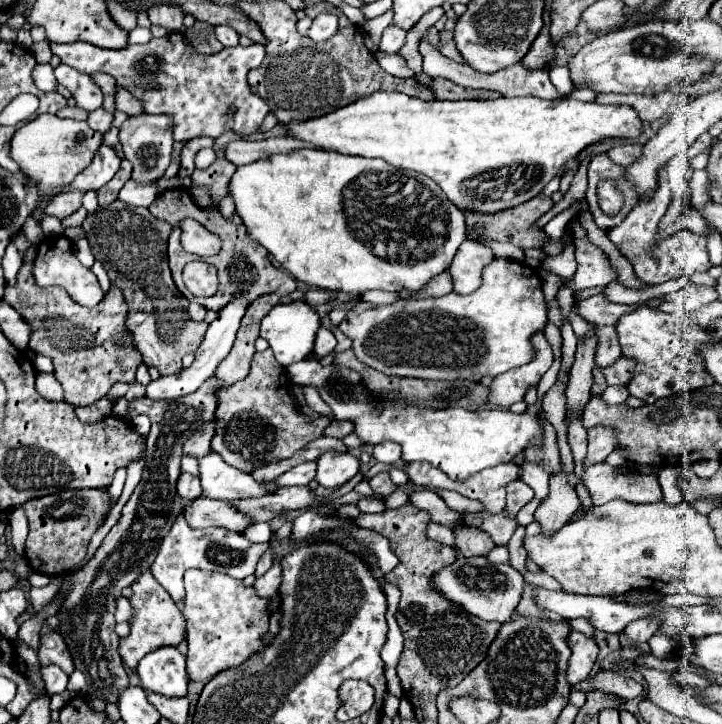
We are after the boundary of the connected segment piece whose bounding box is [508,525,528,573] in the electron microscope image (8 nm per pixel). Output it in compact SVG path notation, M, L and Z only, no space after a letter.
M518 525L516 533L512 535L512 539L510 539L510 543L508 543L508 551L510 551L510 563L512 563L520 573L524 573L524 569L526 569L524 563L526 563L528 553L526 553L524 545L520 545L520 539L524 539L524 527L522 527L522 525Z

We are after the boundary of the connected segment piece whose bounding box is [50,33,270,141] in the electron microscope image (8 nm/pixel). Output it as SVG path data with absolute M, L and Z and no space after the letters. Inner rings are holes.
M168 33L162 39L152 39L146 45L130 45L124 51L108 51L108 49L100 49L100 47L92 47L90 43L84 41L76 41L76 43L66 43L66 45L58 45L58 43L50 43L50 49L54 55L58 55L62 59L62 63L82 71L82 73L108 73L112 75L120 87L128 89L130 93L134 93L142 103L146 113L160 113L160 115L170 115L174 119L174 139L176 141L190 141L192 137L220 137L224 131L232 129L234 133L248 137L250 133L254 133L258 129L258 125L262 123L262 119L266 117L266 113L270 111L268 105L264 103L264 99L260 99L258 95L254 95L248 87L246 75L250 69L258 67L264 59L264 45L262 43L252 43L250 47L228 47L222 49L220 53L214 55L200 55L186 39L182 33ZM148 83L158 83L156 89L148 89ZM228 107L236 107L236 113L232 115L232 119L226 115Z

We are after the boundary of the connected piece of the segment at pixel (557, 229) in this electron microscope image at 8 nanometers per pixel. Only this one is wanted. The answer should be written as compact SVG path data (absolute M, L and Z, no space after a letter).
M575 201L569 208L550 220L545 226L545 233L553 240L560 241L571 218L577 213L579 201Z

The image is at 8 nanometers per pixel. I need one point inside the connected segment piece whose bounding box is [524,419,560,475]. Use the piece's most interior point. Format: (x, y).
(548, 456)

